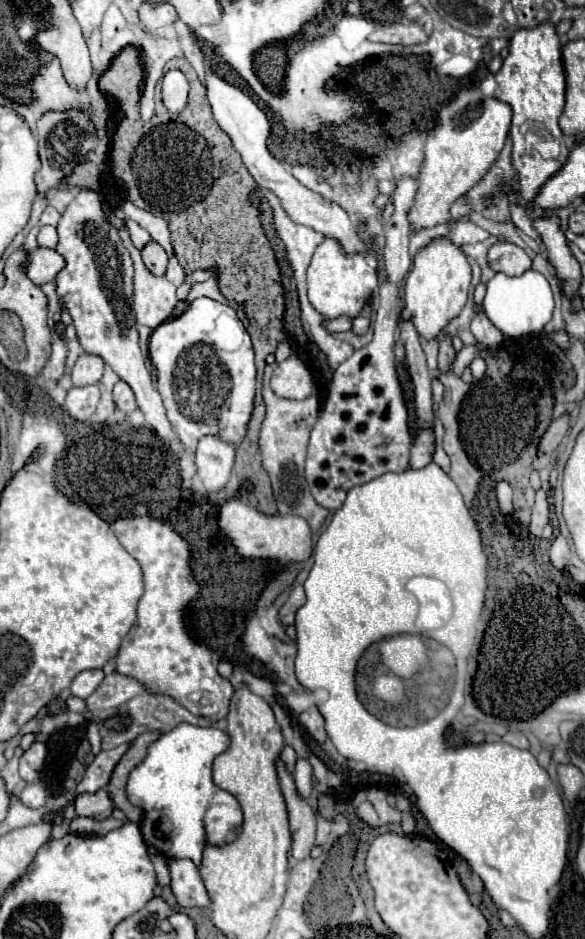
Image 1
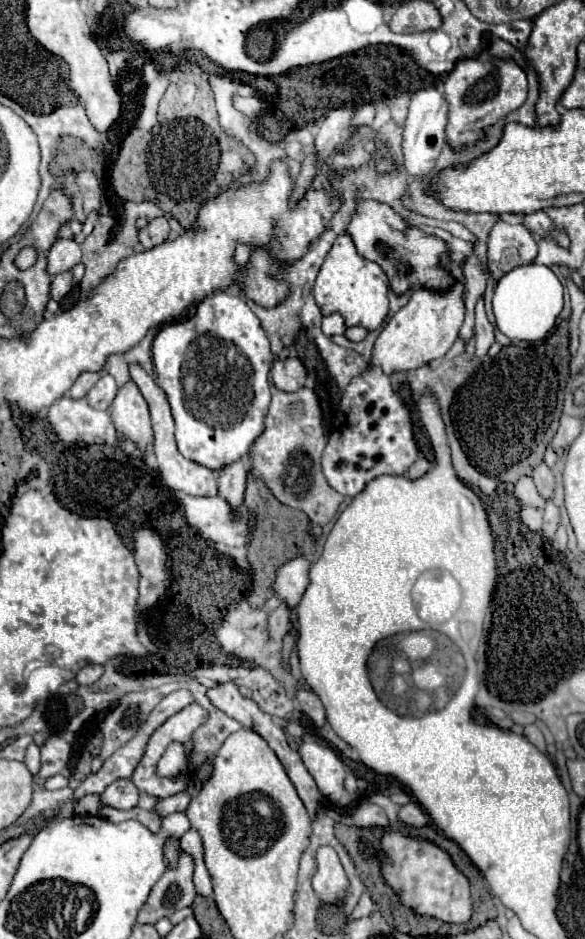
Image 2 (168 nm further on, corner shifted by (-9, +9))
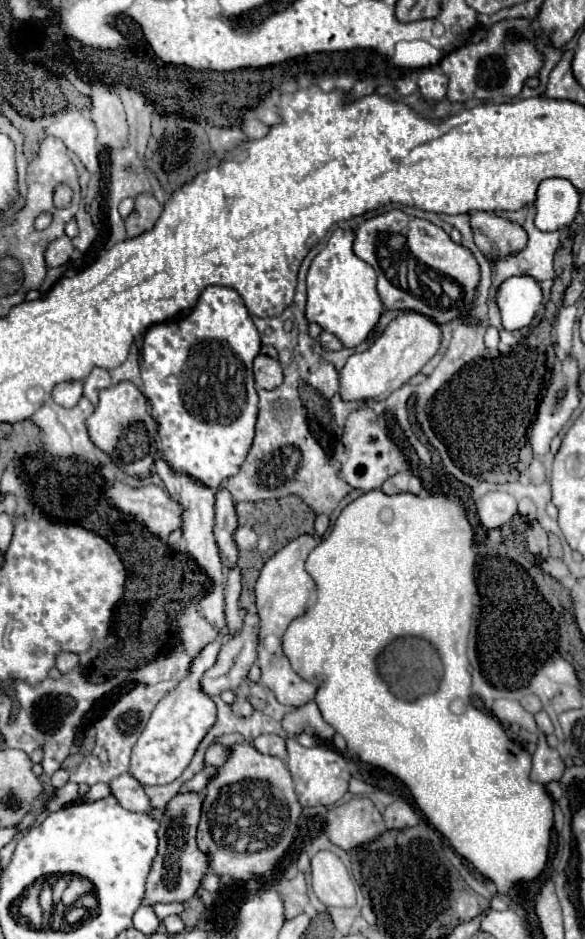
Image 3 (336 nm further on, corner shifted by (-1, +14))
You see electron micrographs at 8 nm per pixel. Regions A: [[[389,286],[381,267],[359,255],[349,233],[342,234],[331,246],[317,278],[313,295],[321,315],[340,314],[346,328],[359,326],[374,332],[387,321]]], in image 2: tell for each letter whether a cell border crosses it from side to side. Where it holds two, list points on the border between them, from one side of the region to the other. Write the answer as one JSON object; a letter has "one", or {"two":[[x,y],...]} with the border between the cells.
{"A":"one"}

